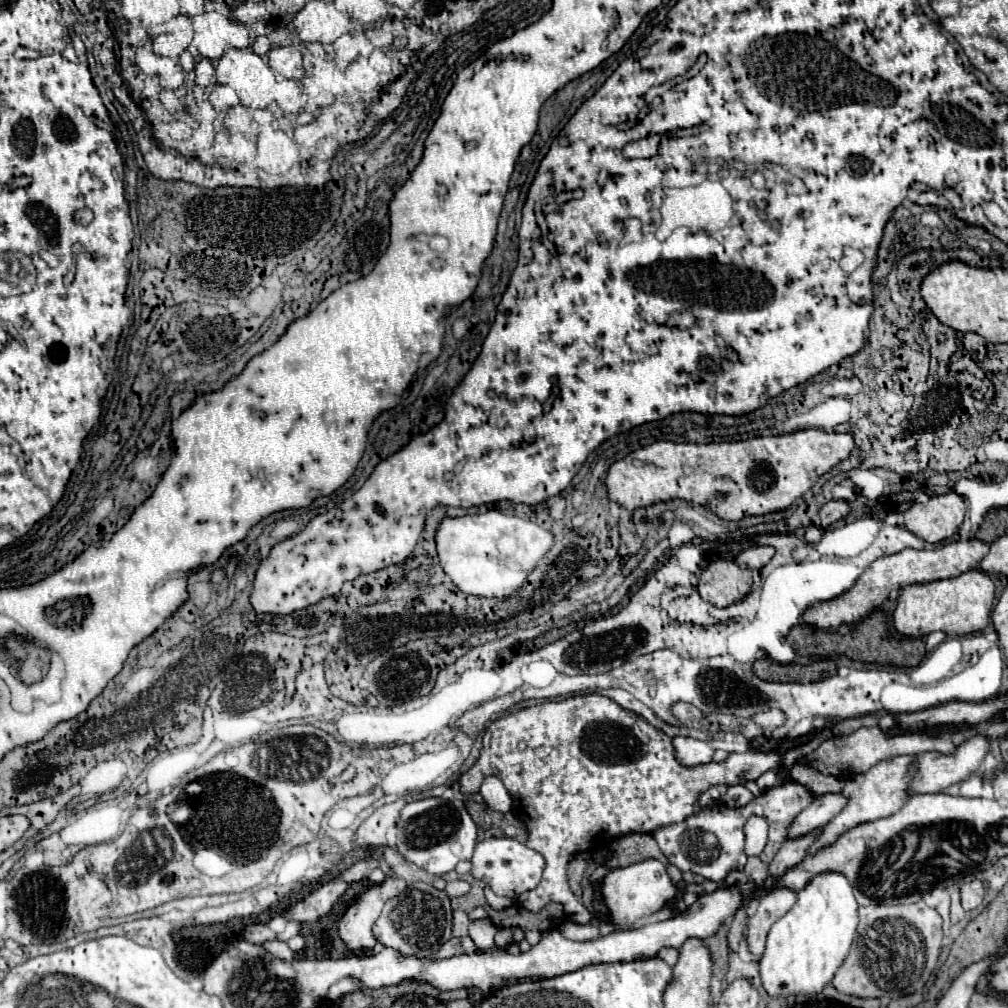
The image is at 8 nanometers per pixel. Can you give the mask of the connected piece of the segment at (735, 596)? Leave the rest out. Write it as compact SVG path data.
M714 561L700 577L700 597L716 607L730 607L742 601L754 587L750 571L740 569L734 561Z

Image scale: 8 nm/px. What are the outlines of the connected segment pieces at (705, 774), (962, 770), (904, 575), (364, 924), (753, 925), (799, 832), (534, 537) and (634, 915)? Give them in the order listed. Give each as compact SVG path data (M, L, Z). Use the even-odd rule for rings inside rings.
M576 695L562 701L546 701L534 707L520 709L502 719L490 723L484 733L484 747L478 763L460 777L462 793L478 793L480 783L488 775L496 775L508 789L514 801L514 813L526 823L530 839L528 847L538 851L544 861L544 875L540 883L518 897L520 905L528 911L540 911L548 903L562 903L570 919L578 923L588 923L592 919L590 911L574 897L568 885L568 863L580 851L597 851L612 839L628 833L654 833L662 827L680 823L692 815L692 807L698 797L714 785L738 785L746 781L756 781L762 773L776 769L780 763L780 753L760 753L744 751L730 753L722 763L706 763L684 767L674 757L672 737L664 731L654 729L644 717L620 707L616 701L600 695Z
M976 735L976 737L968 739L968 741L964 741L964 743L956 749L956 753L950 755L950 757L946 757L946 755L942 755L942 753L922 753L922 755L918 755L918 759L914 759L916 771L914 771L914 775L912 775L912 779L910 779L910 785L908 785L910 795L942 793L942 791L948 789L950 785L968 779L970 775L974 775L974 773L978 771L980 761L982 761L982 759L986 757L986 753L988 753L988 747L990 747L988 739L982 737L982 735Z
M972 539L972 541L954 541L954 543L948 543L948 545L930 549L930 551L904 549L902 553L896 553L890 557L880 557L858 577L858 581L852 585L852 589L848 589L834 601L824 601L824 603L812 605L810 609L806 609L806 613L802 617L808 625L814 625L818 629L837 630L844 623L860 621L868 613L872 613L878 605L882 605L888 599L892 589L902 589L902 587L914 585L914 583L932 583L938 579L950 579L950 577L958 577L970 569L976 569L978 563L982 561L982 557L988 553L988 549L990 547L986 543Z
M390 877L384 883L370 887L364 895L358 897L358 901L348 907L338 923L338 931L340 939L350 951L372 949L376 945L372 927L380 917L384 903L402 893L402 889L406 889L406 883L398 877Z
M776 887L770 893L758 897L758 909L748 919L748 925L746 925L748 949L756 957L762 957L770 927L790 911L790 907L796 903L796 897L798 893L790 887Z
M828 793L816 797L806 809L802 809L794 821L788 825L788 839L798 839L814 829L824 827L832 817L836 817L846 805L846 799L840 793Z
M488 511L456 519L448 517L442 521L442 529L438 529L436 545L442 569L460 591L502 599L524 587L528 573L554 545L554 535L528 519Z
M646 859L640 863L610 871L604 877L602 895L606 899L606 905L610 909L614 925L632 925L640 917L646 917L646 915L660 911L676 895L676 885L670 881L666 867L660 861Z

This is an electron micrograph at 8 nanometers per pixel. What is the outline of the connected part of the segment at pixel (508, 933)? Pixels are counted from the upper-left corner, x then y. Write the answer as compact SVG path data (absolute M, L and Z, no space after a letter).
M498 929L496 937L494 937L494 943L498 949L506 949L508 945L516 943L518 937L514 933L520 933L520 929Z

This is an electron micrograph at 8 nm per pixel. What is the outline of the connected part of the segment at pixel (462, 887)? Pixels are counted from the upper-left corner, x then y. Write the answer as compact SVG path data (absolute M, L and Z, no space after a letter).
M462 879L450 881L444 891L446 891L450 897L460 897L460 895L466 895L466 893L470 891L470 883L466 883L466 881L462 881Z

